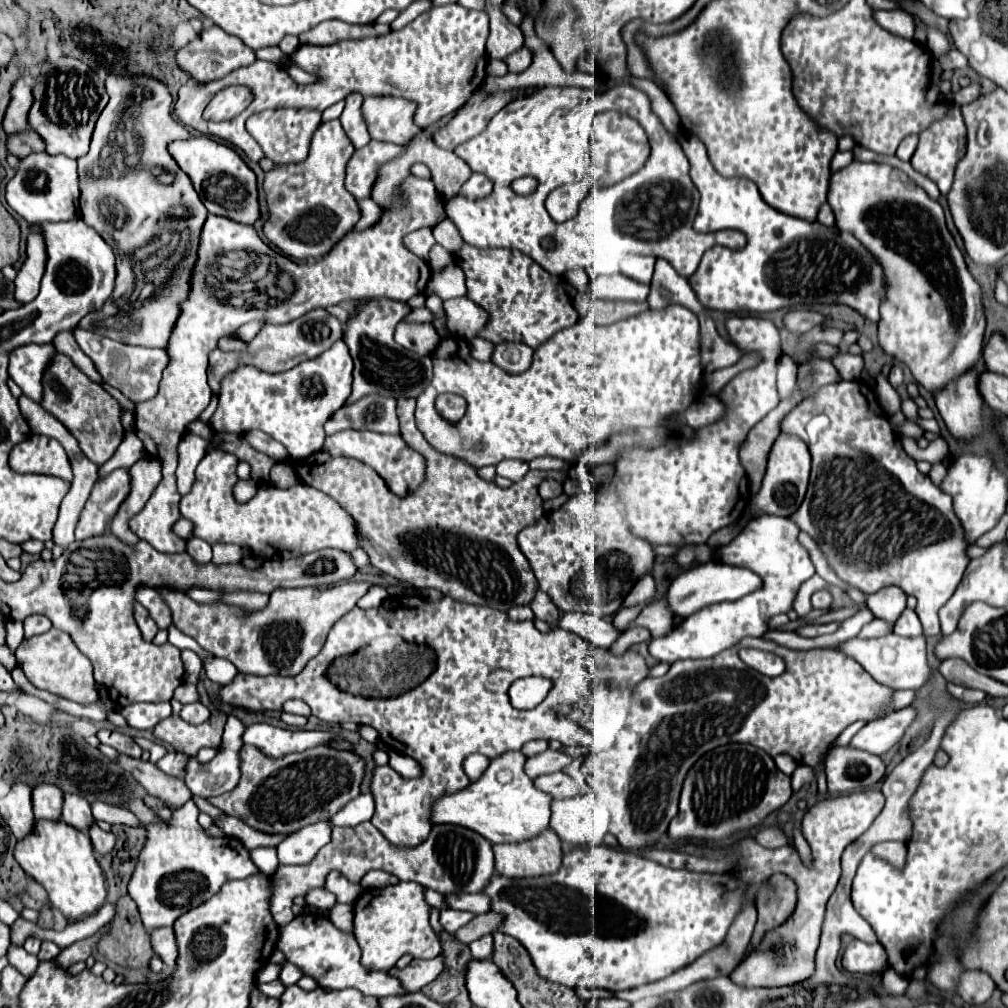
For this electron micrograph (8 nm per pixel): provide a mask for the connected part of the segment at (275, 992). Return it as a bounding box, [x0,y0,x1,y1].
[258,979,285,998]

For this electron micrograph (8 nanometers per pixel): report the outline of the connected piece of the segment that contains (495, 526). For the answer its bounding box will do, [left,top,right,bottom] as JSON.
[291,398,565,610]

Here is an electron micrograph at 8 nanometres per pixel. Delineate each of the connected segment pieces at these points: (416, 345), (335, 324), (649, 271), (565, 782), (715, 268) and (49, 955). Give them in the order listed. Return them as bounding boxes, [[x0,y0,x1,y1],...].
[[395,322,439,356],[213,308,339,394],[621,256,655,284],[533,772,585,798],[679,134,885,322],[37,942,61,962]]

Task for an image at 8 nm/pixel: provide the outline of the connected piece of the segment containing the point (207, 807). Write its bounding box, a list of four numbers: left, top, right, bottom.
[191,796,223,818]

